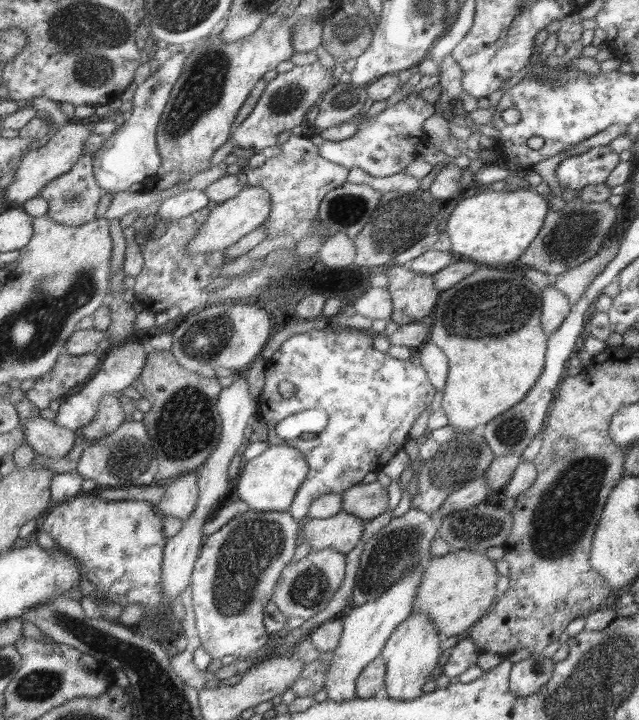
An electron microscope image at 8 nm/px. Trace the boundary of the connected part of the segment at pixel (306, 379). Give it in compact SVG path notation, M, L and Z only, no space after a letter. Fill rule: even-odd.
M327 326L319 330L291 335L279 345L266 364L265 383L256 401L264 430L263 438L267 444L293 444L308 464L305 480L299 485L289 508L290 516L301 524L308 519L306 515L315 498L322 494L342 493L350 486L361 483L367 472L378 472L387 464L409 439L409 429L413 421L421 412L429 408L435 391L419 362L417 349L411 350L410 356L405 360L393 358L387 352L380 352L373 348L371 340L355 328L343 330ZM281 380L291 382L295 386L295 394L288 399L278 395L277 384ZM309 408L321 408L327 412L327 424L318 435L307 436L304 440L298 438L284 440L277 436L275 432L277 422L295 412Z

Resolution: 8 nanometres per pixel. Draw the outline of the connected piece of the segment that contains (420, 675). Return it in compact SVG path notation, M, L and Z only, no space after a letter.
M411 612L405 620L395 626L389 634L380 656L384 659L384 688L385 694L391 700L407 701L417 698L423 693L423 684L430 680L433 668L439 660L440 644L443 638L437 634L437 630L427 614L413 614Z

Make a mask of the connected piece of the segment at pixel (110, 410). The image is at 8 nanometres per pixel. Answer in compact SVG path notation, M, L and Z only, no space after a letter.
M113 394L102 397L97 406L97 412L93 414L93 420L81 428L81 434L85 442L93 438L101 438L113 432L123 421L125 414L121 410L120 402Z

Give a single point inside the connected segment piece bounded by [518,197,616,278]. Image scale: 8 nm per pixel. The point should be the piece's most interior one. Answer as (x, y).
(567, 237)

